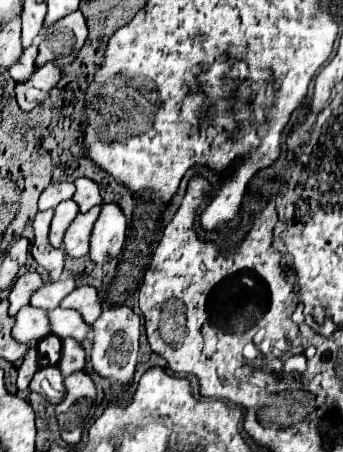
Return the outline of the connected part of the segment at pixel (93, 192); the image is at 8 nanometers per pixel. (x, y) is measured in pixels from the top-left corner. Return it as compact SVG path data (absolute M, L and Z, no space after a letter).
M76 179L74 185L76 185L76 193L72 195L72 201L78 203L80 213L86 213L94 205L102 203L100 189L98 189L98 185L94 181L90 181L90 179Z

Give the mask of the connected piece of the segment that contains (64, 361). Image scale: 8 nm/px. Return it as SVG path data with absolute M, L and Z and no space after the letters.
M70 337L64 339L62 341L62 355L60 355L60 363L58 363L62 377L68 377L76 371L82 371L84 365L86 365L86 355L84 355L82 345Z

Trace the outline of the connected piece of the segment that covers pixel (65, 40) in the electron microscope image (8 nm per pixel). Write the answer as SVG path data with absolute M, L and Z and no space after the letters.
M80 11L70 13L68 17L62 17L54 25L50 25L48 31L48 45L42 43L38 47L36 65L44 65L56 57L56 53L78 53L88 37L88 27L84 21L84 15Z

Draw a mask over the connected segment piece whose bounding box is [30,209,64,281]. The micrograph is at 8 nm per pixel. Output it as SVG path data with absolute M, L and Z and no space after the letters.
M52 209L50 211L42 211L34 215L32 227L34 227L34 239L32 239L32 247L30 247L30 255L34 257L34 261L44 267L50 275L52 281L58 281L64 269L64 251L62 249L54 249L48 243L48 229L50 229L50 221L52 221Z

